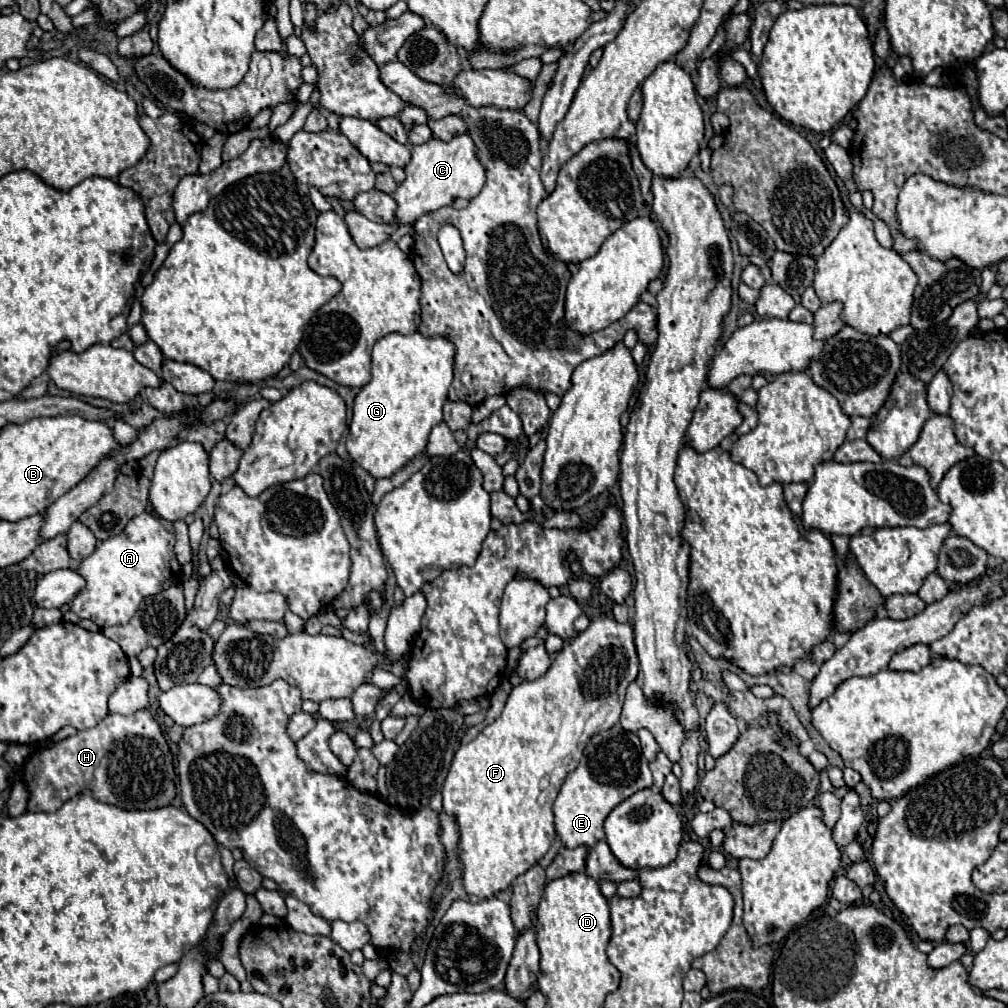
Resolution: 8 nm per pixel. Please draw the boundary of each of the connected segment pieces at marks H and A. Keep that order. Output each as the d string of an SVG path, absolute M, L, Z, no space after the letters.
M139 710L133 716L107 714L95 728L33 752L23 764L23 782L31 790L29 812L39 812L39 802L41 812L55 812L83 790L91 790L99 802L127 810L163 808L175 798L173 756L149 710Z
M147 512L131 518L125 528L127 528L127 532L121 532L121 534L105 540L105 542L99 542L95 552L91 556L87 556L77 568L77 572L87 580L87 584L79 592L79 596L75 596L75 600L71 602L71 610L79 618L93 620L99 628L127 624L131 620L131 616L135 614L135 608L139 606L139 602L145 596L159 594L159 592L167 590L169 586L179 584L179 580L181 580L181 564L177 562L177 556L173 550L175 548L175 534L173 532L163 528L157 522L157 518L153 518Z

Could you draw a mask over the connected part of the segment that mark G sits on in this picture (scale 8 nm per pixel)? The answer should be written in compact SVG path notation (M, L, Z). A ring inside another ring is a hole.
M419 332L409 336L389 334L375 342L373 376L355 396L347 436L349 456L375 480L391 478L425 452L431 428L443 420L441 410L453 380L453 356L455 346L449 340L425 338Z

